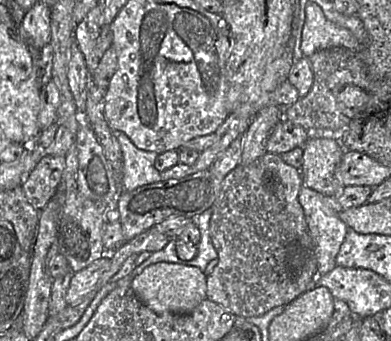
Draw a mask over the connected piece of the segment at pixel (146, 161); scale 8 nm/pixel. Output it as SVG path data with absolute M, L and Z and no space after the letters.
M115 130L113 134L123 155L122 187L125 192L161 181L161 173L154 166L158 153L138 149L122 131Z

